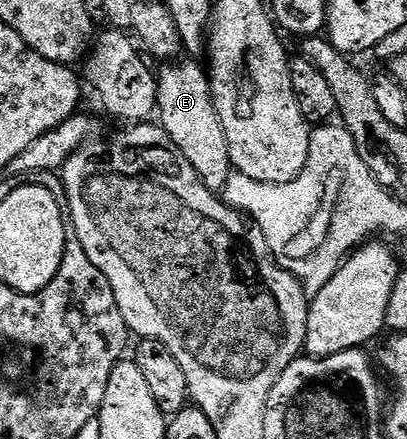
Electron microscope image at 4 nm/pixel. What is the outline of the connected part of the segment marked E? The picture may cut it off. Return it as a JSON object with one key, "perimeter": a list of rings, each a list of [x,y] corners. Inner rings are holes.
{"perimeter":[[[172,61],[167,64],[164,72],[159,72],[157,85],[157,108],[158,123],[174,141],[174,145],[190,161],[192,168],[198,173],[198,177],[210,190],[217,193],[223,192],[228,184],[229,175],[233,174],[231,155],[228,152],[226,133],[219,123],[219,117],[215,113],[215,105],[211,95],[211,85],[209,83],[209,74],[203,66],[196,63],[180,63],[181,61]]]}

